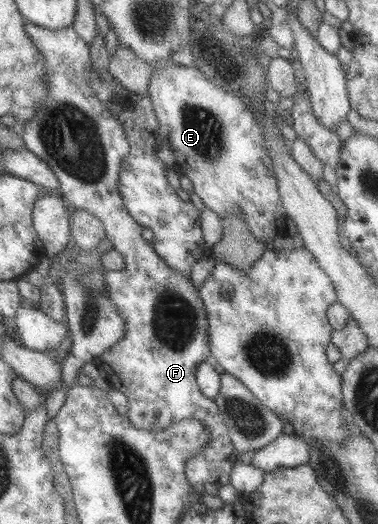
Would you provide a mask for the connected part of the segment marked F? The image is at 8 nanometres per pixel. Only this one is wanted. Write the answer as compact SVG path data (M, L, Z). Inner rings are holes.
M27 21L26 29L46 58L46 80L51 93L46 105L36 113L36 116L28 124L22 124L20 135L28 150L43 158L53 168L62 185L61 195L72 202L75 208L87 210L103 220L108 239L111 240L114 249L125 256L127 262L121 270L105 270L105 286L111 293L111 299L119 307L119 313L127 321L127 332L123 340L119 340L115 346L110 346L109 351L100 356L103 364L99 364L99 368L107 372L109 385L121 391L127 398L128 416L135 426L150 431L161 431L185 419L201 419L205 422L211 429L211 440L197 456L193 456L187 462L186 475L197 493L217 496L221 486L231 484L231 470L239 461L239 455L235 452L230 427L227 426L218 403L203 394L196 377L199 366L212 356L209 313L205 301L201 298L199 287L195 285L193 278L169 266L158 254L153 242L143 238L145 227L131 216L124 202L120 190L120 173L123 159L132 150L129 134L119 114L111 113L91 88L92 47L79 35L74 26L51 30Z

